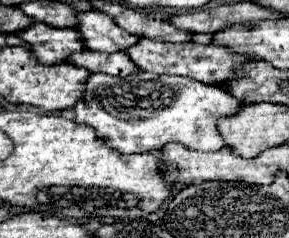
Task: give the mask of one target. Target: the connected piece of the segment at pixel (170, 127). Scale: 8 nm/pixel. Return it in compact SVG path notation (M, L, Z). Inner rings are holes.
M149 72L131 74L127 78L109 76L109 74L91 74L87 82L85 96L75 104L75 122L87 124L97 130L97 134L115 150L123 154L135 154L135 152L155 152L161 150L169 142L181 142L191 150L203 150L203 152L215 152L227 148L223 136L217 130L217 122L227 116L235 116L239 112L241 102L227 94L223 86L207 86L199 84L197 80L191 80L187 76L157 76Z

